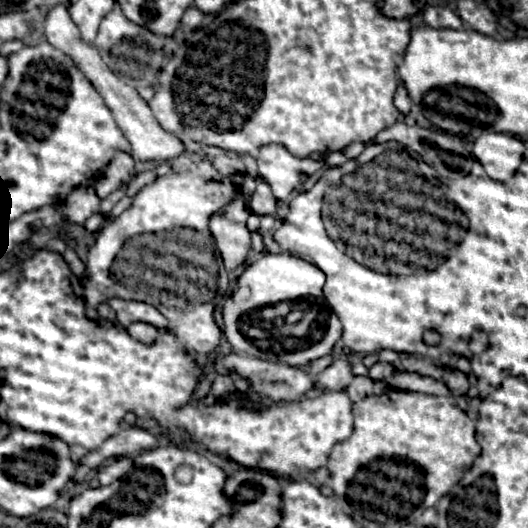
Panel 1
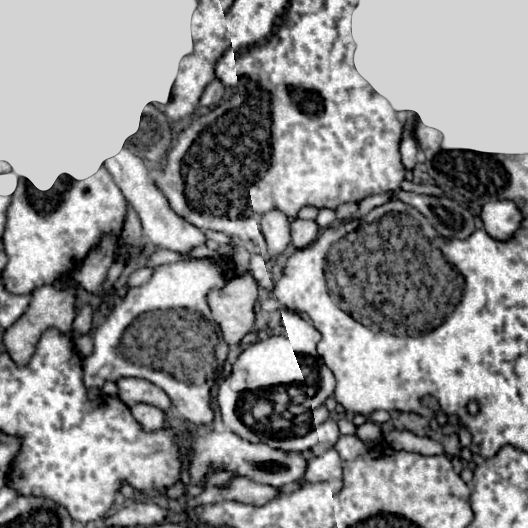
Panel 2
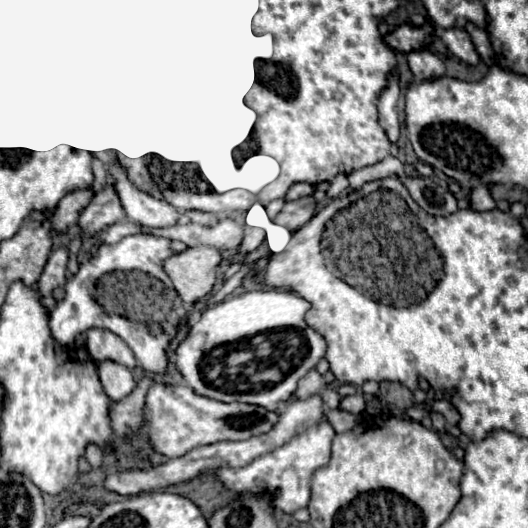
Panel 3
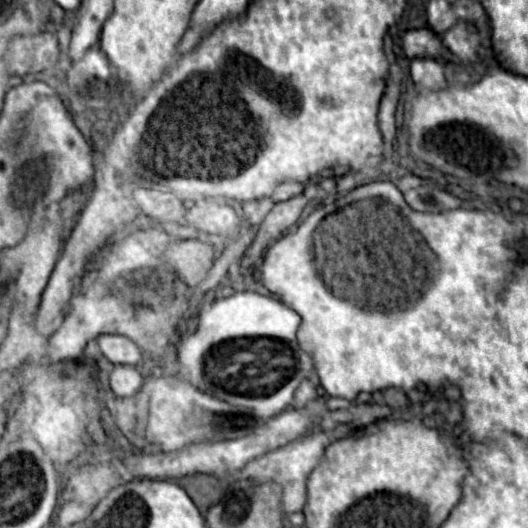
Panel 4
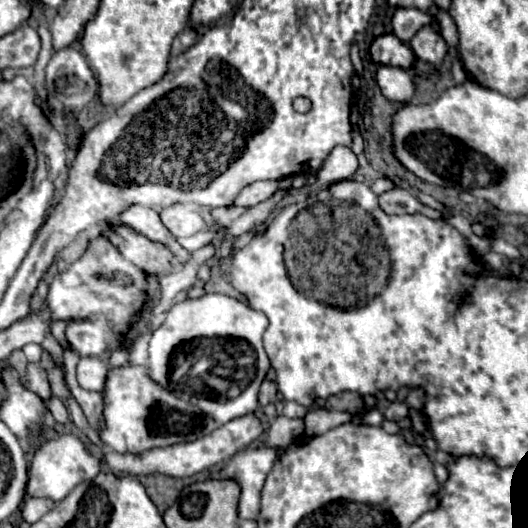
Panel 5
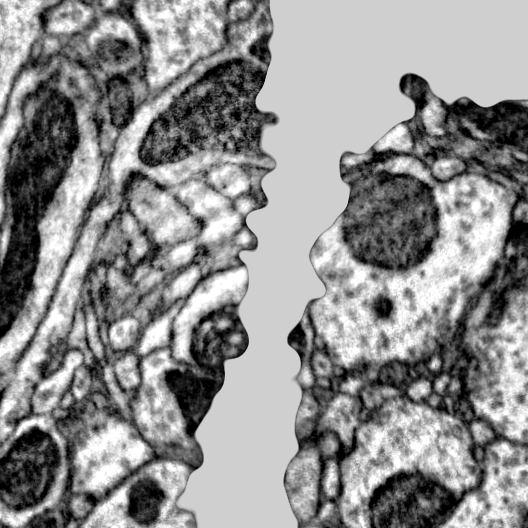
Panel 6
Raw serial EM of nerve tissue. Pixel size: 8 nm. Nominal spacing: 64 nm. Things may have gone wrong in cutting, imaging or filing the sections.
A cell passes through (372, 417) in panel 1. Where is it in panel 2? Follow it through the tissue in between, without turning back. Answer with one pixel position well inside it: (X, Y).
(399, 512)

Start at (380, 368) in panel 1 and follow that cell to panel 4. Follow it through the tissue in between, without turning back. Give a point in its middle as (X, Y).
(333, 418)

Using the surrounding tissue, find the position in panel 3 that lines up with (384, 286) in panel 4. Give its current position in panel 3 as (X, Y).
(393, 277)

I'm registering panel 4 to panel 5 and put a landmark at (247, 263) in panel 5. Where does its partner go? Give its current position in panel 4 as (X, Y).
(278, 261)

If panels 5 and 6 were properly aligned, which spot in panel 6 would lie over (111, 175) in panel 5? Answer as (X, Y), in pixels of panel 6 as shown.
(160, 146)

